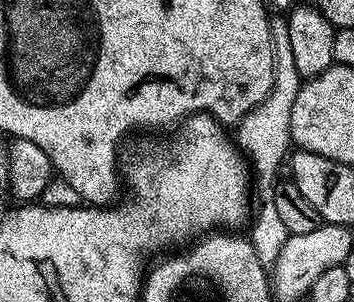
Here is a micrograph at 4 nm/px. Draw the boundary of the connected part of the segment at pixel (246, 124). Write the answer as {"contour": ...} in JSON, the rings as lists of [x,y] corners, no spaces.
{"contour":[[[285,22],[273,24],[274,29],[274,80],[268,97],[256,109],[252,109],[236,125],[236,142],[243,155],[248,157],[253,182],[256,184],[256,210],[249,224],[248,238],[256,249],[256,257],[265,260],[268,253],[277,253],[287,237],[284,221],[276,213],[274,189],[272,184],[279,178],[278,170],[283,170],[292,151],[290,134],[292,133],[292,105],[296,102],[296,93],[300,93],[304,80],[296,69],[296,60],[292,57],[292,44],[288,41],[288,29]]]}

